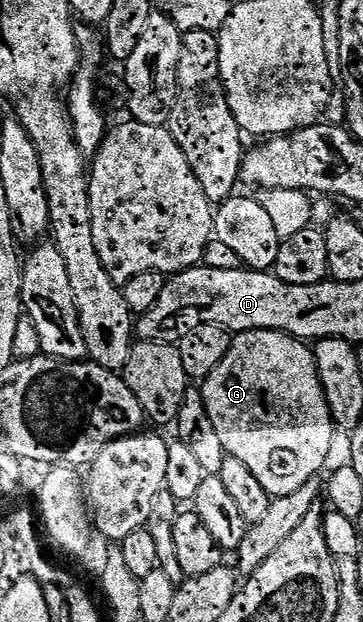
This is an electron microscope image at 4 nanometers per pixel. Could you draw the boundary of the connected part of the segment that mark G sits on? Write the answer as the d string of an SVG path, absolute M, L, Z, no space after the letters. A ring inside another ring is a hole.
M241 331L233 338L226 357L203 380L202 390L218 441L222 441L229 456L246 465L269 496L294 493L306 481L319 476L324 462L329 462L334 424L316 372L316 356L305 340L285 335L283 331Z

